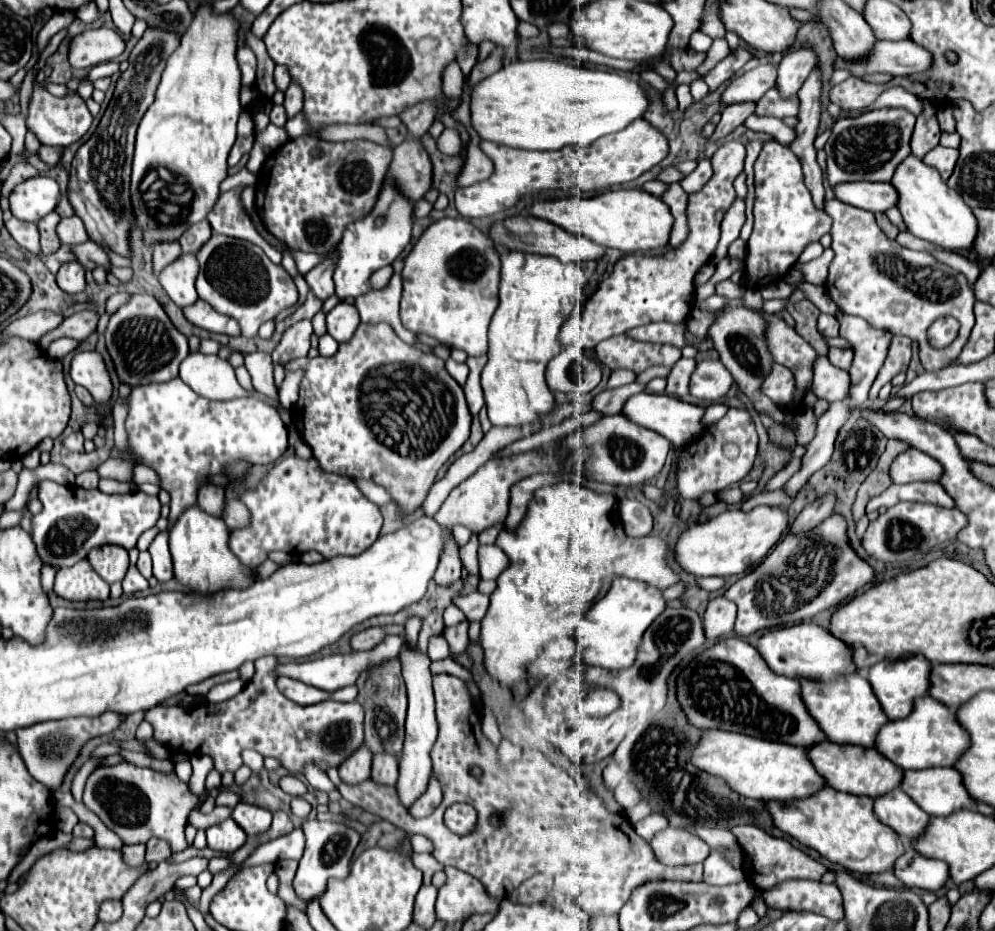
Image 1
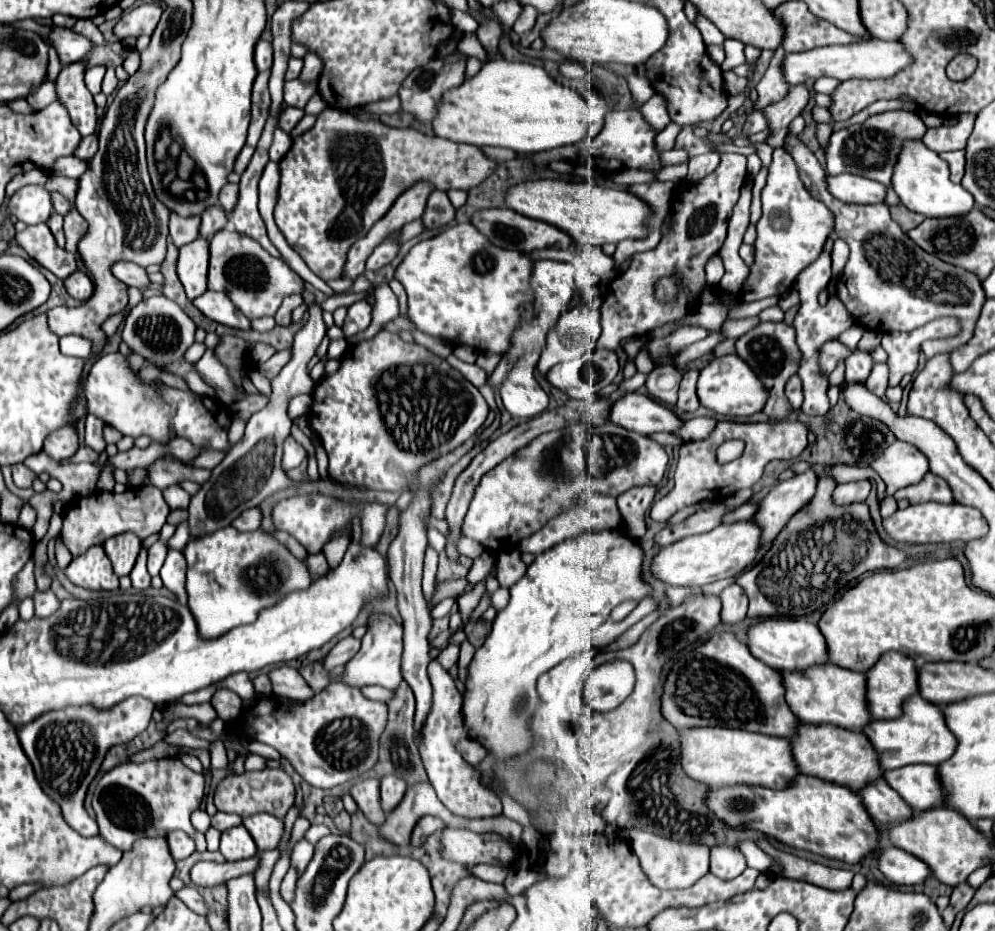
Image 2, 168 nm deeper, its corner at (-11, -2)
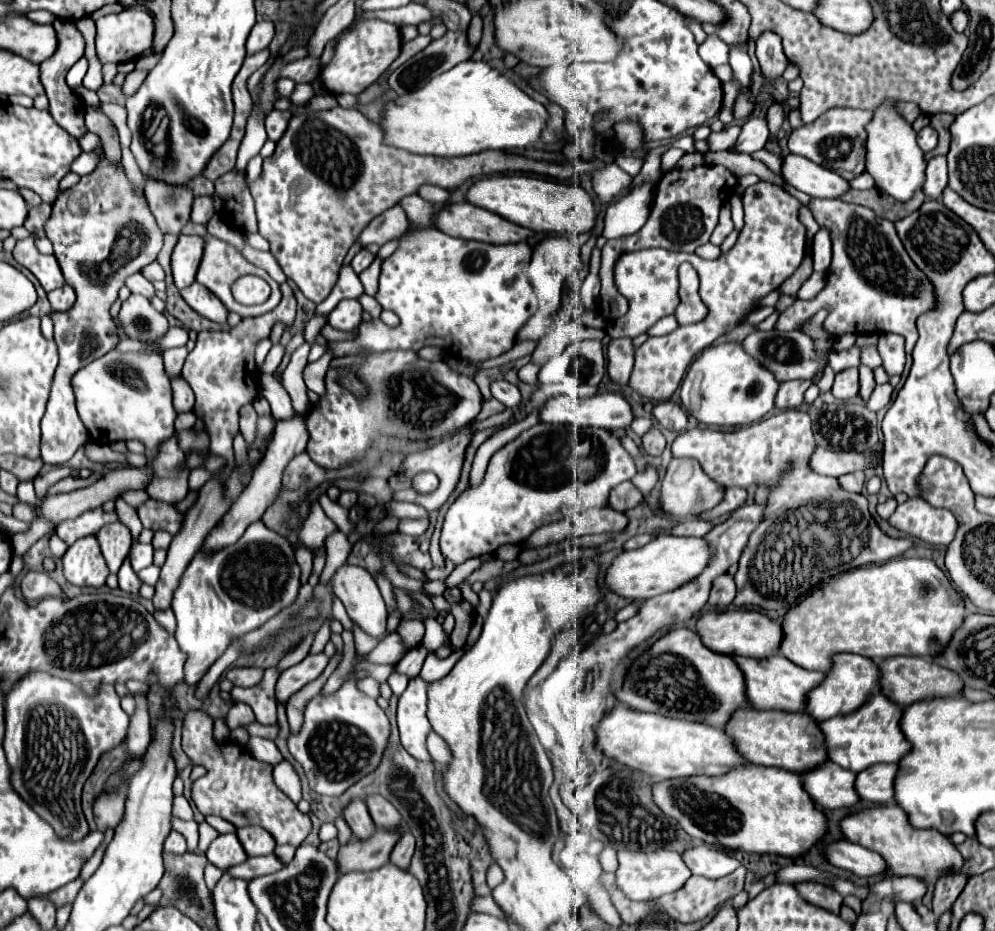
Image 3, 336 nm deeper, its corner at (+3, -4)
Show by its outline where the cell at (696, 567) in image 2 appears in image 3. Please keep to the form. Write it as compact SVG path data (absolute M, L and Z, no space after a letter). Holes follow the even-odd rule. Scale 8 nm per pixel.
M662 535L662 537L654 537L648 545L640 547L640 549L620 553L612 561L606 581L614 593L628 597L632 601L644 601L644 599L660 595L660 593L674 591L674 589L682 587L684 583L690 583L708 567L710 559L712 559L710 543L704 537Z

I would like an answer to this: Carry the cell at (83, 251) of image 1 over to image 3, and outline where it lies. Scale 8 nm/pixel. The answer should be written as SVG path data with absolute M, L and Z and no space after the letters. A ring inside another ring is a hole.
M142 273L130 275L130 277L126 279L126 287L128 287L132 293L140 293L140 295L144 295L144 297L148 297L148 299L154 295L152 283L150 283Z

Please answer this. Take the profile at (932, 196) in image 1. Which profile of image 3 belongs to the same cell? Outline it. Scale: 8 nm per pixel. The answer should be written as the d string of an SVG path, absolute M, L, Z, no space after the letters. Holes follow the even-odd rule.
M886 101L886 103L882 103L882 105L878 107L878 111L874 113L872 123L868 125L868 139L866 139L868 159L866 159L866 171L874 177L876 187L880 187L884 193L888 193L890 197L894 197L896 201L906 203L906 201L910 201L910 199L916 195L916 191L922 191L922 187L924 187L924 179L926 179L926 175L924 175L926 159L924 159L924 151L922 151L922 149L918 147L918 143L916 143L916 131L912 129L910 123L906 123L906 121L892 109L894 103L896 103L896 101Z

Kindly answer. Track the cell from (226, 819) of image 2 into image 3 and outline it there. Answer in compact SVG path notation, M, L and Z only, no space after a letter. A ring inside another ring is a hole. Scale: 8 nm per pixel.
M208 815L206 823L210 823L218 833L234 833L236 831L236 827L232 823L228 823L228 821L224 821L222 817L216 817L216 815Z

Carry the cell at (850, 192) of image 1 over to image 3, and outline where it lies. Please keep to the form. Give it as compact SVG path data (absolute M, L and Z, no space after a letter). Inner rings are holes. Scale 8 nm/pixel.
M786 155L782 161L784 179L802 193L818 199L838 199L846 191L850 191L850 183L834 171L818 167L816 163L800 157L800 155Z

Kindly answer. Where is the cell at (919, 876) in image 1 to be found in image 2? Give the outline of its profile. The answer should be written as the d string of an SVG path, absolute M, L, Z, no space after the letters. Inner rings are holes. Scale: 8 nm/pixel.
M894 845L882 847L878 851L878 869L888 881L896 885L916 885L930 875L930 869L924 865L924 861Z

